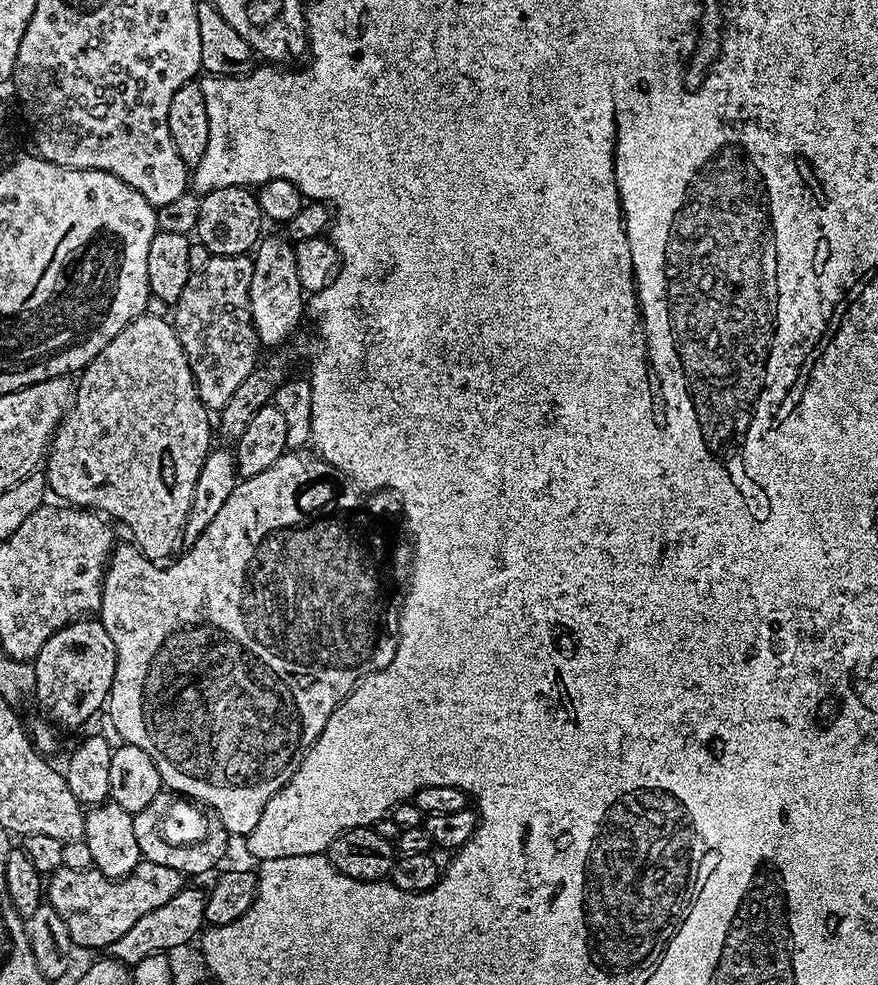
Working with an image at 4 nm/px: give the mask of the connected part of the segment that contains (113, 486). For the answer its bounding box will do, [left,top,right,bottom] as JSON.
[42,314,210,562]

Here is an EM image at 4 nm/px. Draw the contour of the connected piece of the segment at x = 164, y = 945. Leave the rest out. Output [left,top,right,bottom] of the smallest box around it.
[111,886,205,966]

